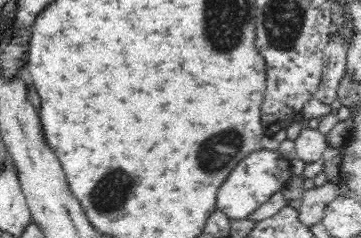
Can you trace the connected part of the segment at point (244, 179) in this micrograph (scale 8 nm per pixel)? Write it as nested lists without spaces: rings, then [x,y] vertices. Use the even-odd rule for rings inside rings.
[[[265,148],[257,150],[237,163],[237,166],[229,173],[229,176],[219,187],[216,206],[231,221],[245,219],[253,214],[261,204],[265,204],[273,194],[286,188],[287,182],[290,180],[279,180],[281,176],[283,178],[291,176],[291,162],[283,157],[281,152],[265,150]],[[259,190],[263,190],[263,192],[259,192]]]

